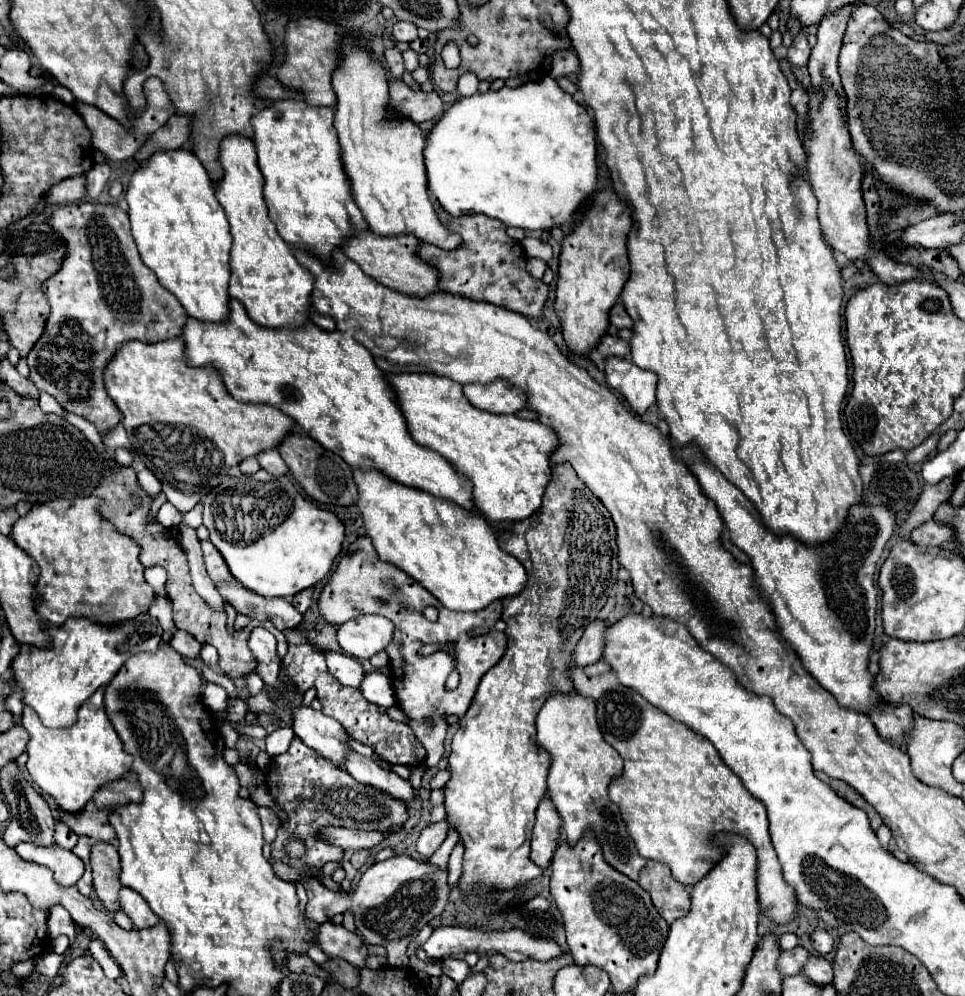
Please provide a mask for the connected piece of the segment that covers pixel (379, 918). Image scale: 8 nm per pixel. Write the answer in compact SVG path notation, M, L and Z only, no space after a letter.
M408 854L392 856L384 862L372 864L360 878L354 894L346 898L346 894L332 892L324 884L320 884L316 878L304 878L298 870L272 860L272 868L276 876L288 882L302 880L304 888L308 892L308 906L306 916L318 924L324 920L330 920L334 914L344 914L346 910L352 910L356 916L356 928L360 934L364 934L364 940L368 944L378 944L388 950L388 964L390 966L406 966L406 946L408 942L438 914L442 914L444 906L448 904L450 886L448 886L448 868L438 868L424 860L414 860Z

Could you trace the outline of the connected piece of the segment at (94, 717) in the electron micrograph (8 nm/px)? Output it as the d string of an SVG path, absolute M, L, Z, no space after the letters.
M100 688L98 692L94 692L80 708L78 708L78 718L76 722L72 724L72 728L46 728L38 714L26 706L24 712L22 712L22 726L28 730L30 734L30 742L28 742L28 774L30 778L34 780L34 784L38 784L38 788L42 792L46 792L48 796L54 798L54 802L66 810L66 812L78 812L86 806L86 802L92 798L92 794L96 792L98 786L110 782L110 780L116 780L120 776L124 776L126 772L130 772L130 766L132 766L132 758L130 754L126 754L122 750L122 742L114 730L114 726L110 724L106 712L104 712L104 690Z

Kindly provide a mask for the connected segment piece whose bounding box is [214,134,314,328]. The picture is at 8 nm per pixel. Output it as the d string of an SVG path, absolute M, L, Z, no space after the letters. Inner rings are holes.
M228 134L220 142L218 162L224 176L214 184L216 198L222 204L230 234L234 238L230 250L230 296L238 298L256 324L266 328L302 326L308 320L310 294L314 278L294 254L290 246L280 238L274 222L268 218L268 208L262 196L264 178L256 164L256 150L250 138L242 134Z

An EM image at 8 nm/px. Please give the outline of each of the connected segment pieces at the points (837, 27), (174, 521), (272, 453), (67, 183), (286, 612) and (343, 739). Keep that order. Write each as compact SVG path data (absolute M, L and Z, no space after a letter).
M846 4L822 18L818 32L816 32L818 42L812 48L810 62L808 62L808 70L810 70L814 86L820 86L826 76L832 82L832 86L840 92L842 86L838 86L838 82L840 82L838 54L840 54L844 30L846 30L846 24L848 24L852 12L854 12L854 4Z
M170 502L164 503L158 510L158 522L162 522L162 526L178 526L182 522L182 512L178 512Z
M270 448L270 450L260 452L256 458L258 458L260 466L264 470L268 470L270 474L274 474L274 476L282 476L282 474L288 472L288 466L284 464L284 460L282 460L282 456L280 456L280 452L276 448Z
M74 176L58 182L46 194L48 204L70 204L86 200L86 176Z
M218 584L220 596L228 600L238 612L256 618L256 620L272 620L278 630L296 628L302 620L302 614L294 608L286 598L260 598L258 594L236 584Z
M296 708L292 712L292 728L296 736L336 768L344 768L346 758L354 752L348 742L346 728L314 708Z

